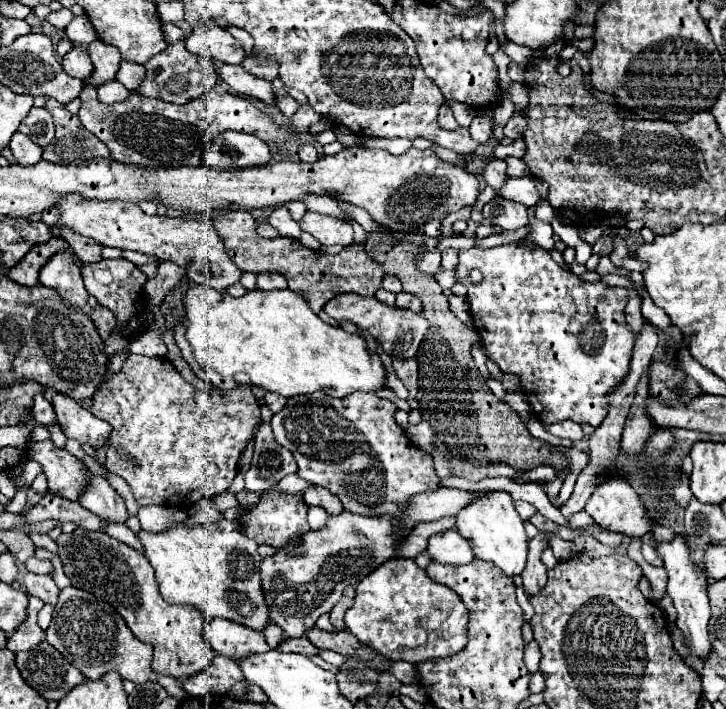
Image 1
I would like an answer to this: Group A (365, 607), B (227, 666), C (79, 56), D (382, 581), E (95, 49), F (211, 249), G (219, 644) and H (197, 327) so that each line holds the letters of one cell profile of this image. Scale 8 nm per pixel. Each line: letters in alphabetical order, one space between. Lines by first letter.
A D
B
C
E
F
G
H

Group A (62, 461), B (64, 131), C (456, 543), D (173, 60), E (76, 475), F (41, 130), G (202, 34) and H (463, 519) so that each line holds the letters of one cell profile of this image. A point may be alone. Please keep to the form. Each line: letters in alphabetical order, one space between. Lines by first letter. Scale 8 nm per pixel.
A E
B
C
D
F
G
H

